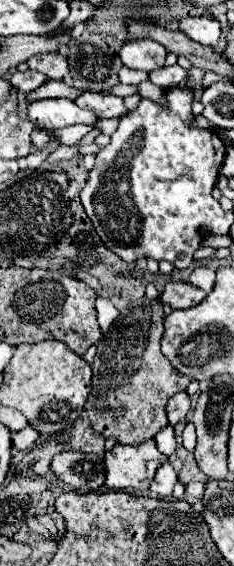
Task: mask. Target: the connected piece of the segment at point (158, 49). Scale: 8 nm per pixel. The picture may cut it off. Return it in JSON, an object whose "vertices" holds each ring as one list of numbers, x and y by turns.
{"vertices":[[129,40,121,46,119,56,127,68,151,72,163,68,167,50,155,40]]}

